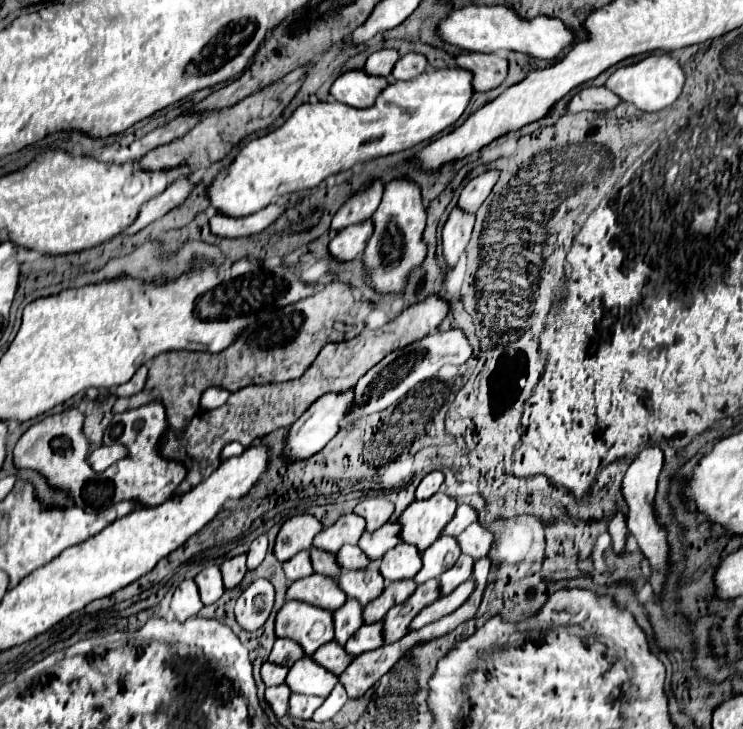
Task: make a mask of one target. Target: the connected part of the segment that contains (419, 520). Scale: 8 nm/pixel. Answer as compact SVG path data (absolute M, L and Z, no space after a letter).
M445 492L433 494L429 500L415 500L401 514L401 540L417 546L423 554L443 532L443 528L453 520L457 502Z

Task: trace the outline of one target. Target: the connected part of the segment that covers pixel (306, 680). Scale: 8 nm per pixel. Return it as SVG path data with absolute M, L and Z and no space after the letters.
M307 656L303 660L297 660L289 668L289 674L285 680L291 692L307 694L307 696L321 696L321 698L327 698L337 682L339 682L337 676L329 676L325 668L321 668L315 660Z

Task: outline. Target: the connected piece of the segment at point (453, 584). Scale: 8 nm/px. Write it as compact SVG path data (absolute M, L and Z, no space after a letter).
M461 554L459 560L455 562L453 568L449 568L447 572L441 574L441 596L447 596L449 592L453 592L461 582L465 582L471 576L473 570L473 558L467 554Z

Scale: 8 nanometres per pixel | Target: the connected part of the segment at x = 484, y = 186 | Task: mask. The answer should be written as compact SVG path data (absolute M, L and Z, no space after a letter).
M489 170L489 172L485 172L485 174L477 176L475 180L471 180L471 182L463 188L457 206L459 206L465 214L475 214L477 208L479 208L479 206L485 202L485 198L491 194L491 188L493 188L495 182L497 182L497 170Z

